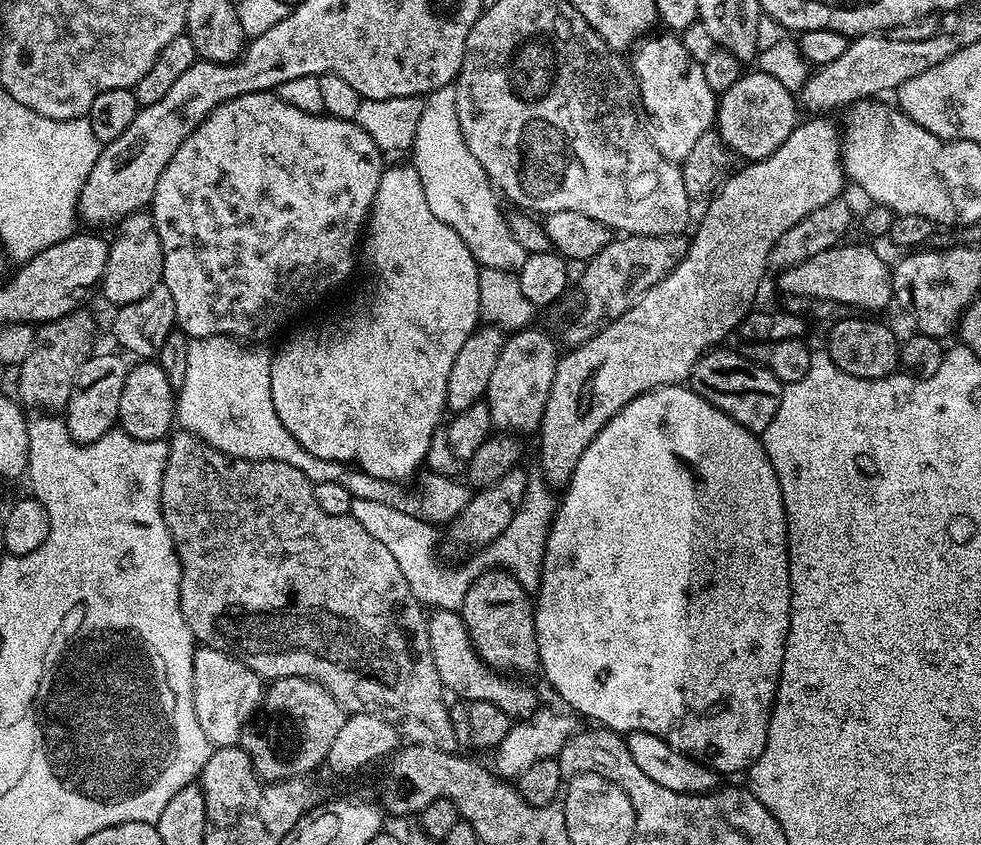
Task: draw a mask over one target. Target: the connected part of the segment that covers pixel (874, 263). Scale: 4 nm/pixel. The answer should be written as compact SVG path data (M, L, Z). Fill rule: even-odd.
M841 243L806 262L796 264L793 268L783 269L779 273L779 291L786 295L809 296L812 299L833 299L835 302L846 302L868 314L880 314L884 307L893 303L892 273L878 253L864 244Z

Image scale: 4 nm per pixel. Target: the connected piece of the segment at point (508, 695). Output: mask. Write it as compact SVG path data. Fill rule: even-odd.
M445 608L433 611L428 616L428 634L430 636L430 654L434 654L434 666L438 666L438 678L440 679L441 685L449 693L452 691L456 695L456 698L464 702L471 702L473 700L494 702L494 706L498 706L498 710L506 710L506 714L516 722L529 720L536 713L538 703L536 704L535 690L530 685L523 684L520 681L523 679L513 678L511 675L503 672L497 672L495 668L489 668L484 663L484 659L472 647L472 639L466 630L463 620L460 619L459 611L451 612Z

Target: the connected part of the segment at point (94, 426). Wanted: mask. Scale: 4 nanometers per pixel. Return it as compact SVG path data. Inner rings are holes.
M99 352L89 356L88 361L80 365L76 384L62 416L77 444L93 444L98 438L113 431L120 419L118 402L122 402L122 386L126 386L126 374L130 364L123 360L123 355L120 357L112 352Z

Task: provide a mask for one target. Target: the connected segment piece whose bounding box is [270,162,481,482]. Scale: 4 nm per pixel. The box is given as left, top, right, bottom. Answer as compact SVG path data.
M411 162L404 164L389 163L384 169L382 178L378 182L378 194L374 194L374 202L372 203L372 211L368 213L368 223L366 225L366 235L362 240L362 264L372 271L372 276L376 281L372 284L372 297L368 300L368 309L365 312L356 312L353 316L348 316L341 322L337 328L332 328L329 332L324 332L321 336L292 336L277 352L272 356L272 369L270 370L270 398L274 398L274 410L278 410L278 418L282 418L282 426L286 426L286 430L290 430L290 434L298 441L298 443L310 454L314 454L323 460L338 460L342 464L350 464L360 468L366 474L370 474L374 478L382 478L385 482L389 480L407 481L407 476L415 477L417 475L420 463L428 456L428 451L432 448L432 439L436 436L436 427L441 424L446 416L446 378L450 378L450 366L454 366L454 358L458 358L458 350L462 350L462 342L466 342L466 338L470 338L470 334L475 332L481 323L480 318L480 295L478 294L478 282L480 281L481 267L476 263L474 254L470 254L470 250L466 246L466 242L462 242L462 238L458 238L458 230L454 230L450 226L446 226L446 222L441 222L438 217L430 210L430 205L426 202L426 194L422 191L422 178L418 178L418 170Z

